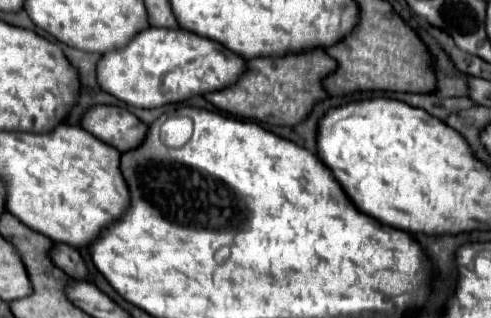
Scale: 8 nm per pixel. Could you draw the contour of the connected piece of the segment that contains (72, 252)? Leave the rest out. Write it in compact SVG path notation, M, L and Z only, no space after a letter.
M55 242L49 256L51 256L53 264L57 268L61 268L67 276L87 280L87 266L85 266L81 254L73 246L67 246L63 242Z

